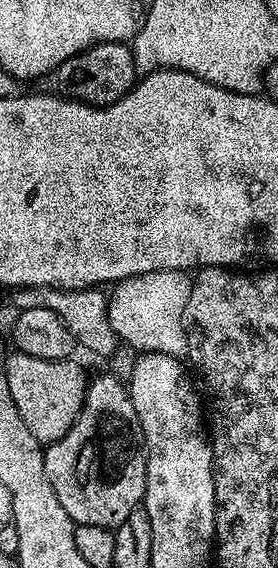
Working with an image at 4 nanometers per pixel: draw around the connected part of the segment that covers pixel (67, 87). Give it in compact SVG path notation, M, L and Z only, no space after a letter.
M100 42L55 68L52 80L58 83L57 91L67 100L79 100L81 104L103 108L124 98L124 94L130 92L139 76L139 70L134 64L134 50L129 43Z

